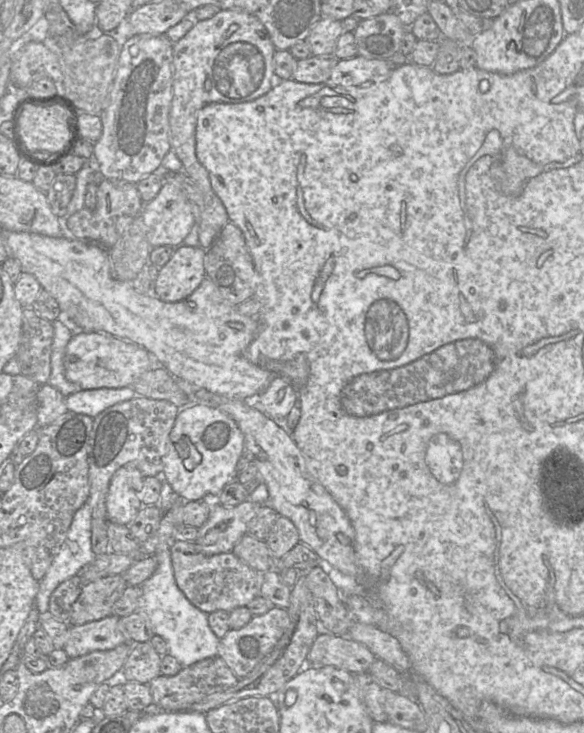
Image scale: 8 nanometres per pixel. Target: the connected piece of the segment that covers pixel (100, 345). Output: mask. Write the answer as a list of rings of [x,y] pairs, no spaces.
[[[81,332],[72,335],[64,354],[64,374],[69,382],[78,385],[81,390],[98,388],[124,388],[130,386],[143,373],[150,370],[154,356],[143,347],[131,341],[124,341],[108,333]]]

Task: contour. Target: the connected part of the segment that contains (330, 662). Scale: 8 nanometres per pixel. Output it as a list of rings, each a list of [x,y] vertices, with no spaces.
[[[321,631],[307,655],[310,666],[333,666],[352,674],[367,672],[376,659],[362,643],[347,636]]]

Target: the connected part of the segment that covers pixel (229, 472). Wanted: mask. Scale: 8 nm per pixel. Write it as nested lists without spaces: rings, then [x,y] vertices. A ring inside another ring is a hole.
[[[198,404],[179,411],[169,435],[169,448],[163,457],[163,473],[172,490],[186,501],[216,499],[224,486],[236,480],[236,464],[244,450],[244,437],[236,423],[218,409]]]

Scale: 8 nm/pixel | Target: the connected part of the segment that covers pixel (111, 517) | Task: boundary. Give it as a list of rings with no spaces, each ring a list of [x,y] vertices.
[[[132,464],[120,467],[112,475],[106,497],[107,517],[110,522],[127,525],[143,506],[141,490],[144,476]]]

